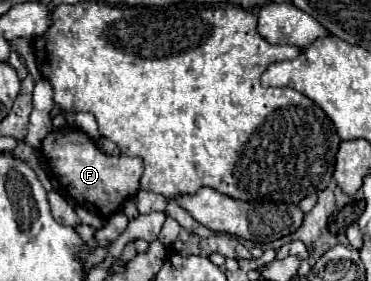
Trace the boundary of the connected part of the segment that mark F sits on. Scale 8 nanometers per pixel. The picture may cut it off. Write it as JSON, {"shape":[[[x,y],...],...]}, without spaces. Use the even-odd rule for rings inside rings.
{"shape":[[[68,125],[60,131],[52,131],[42,143],[42,155],[46,157],[50,171],[64,185],[70,197],[80,207],[88,209],[90,213],[102,219],[110,219],[118,209],[124,207],[124,201],[130,195],[136,195],[140,189],[138,181],[144,171],[142,159],[126,155],[106,155],[84,131],[80,131],[74,125]]]}

